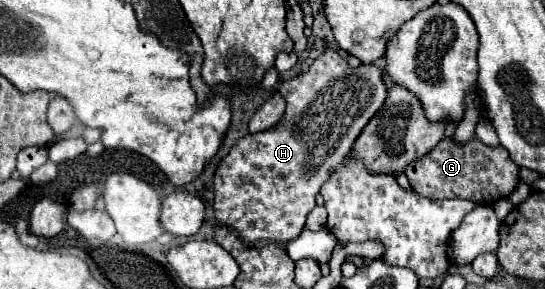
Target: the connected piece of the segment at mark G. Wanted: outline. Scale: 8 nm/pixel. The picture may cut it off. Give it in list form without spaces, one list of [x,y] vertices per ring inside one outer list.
[[[442,138],[428,156],[408,164],[404,170],[412,190],[432,200],[460,198],[473,201],[479,205],[494,204],[500,198],[510,196],[520,180],[520,168],[508,156],[504,146],[490,148],[478,138],[468,140],[466,144],[456,144],[454,138]]]

